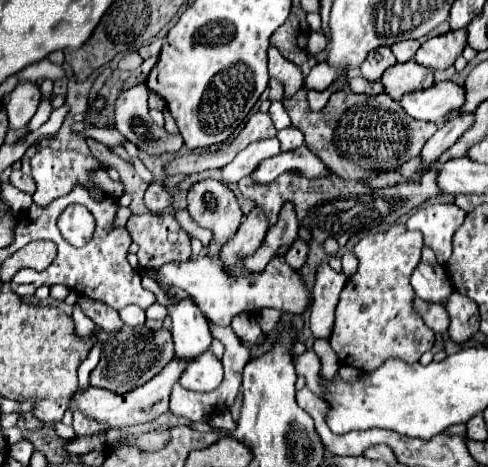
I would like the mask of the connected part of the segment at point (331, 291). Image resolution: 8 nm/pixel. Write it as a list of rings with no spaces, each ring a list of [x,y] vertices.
[[[322,262],[316,270],[314,280],[314,304],[310,312],[310,330],[314,338],[328,338],[330,328],[334,324],[334,308],[338,304],[338,296],[346,284],[344,272],[334,272],[328,262]]]

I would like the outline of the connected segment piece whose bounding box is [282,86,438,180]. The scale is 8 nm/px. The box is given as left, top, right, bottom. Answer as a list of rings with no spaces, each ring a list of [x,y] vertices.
[[[302,86],[294,96],[284,96],[282,104],[292,118],[292,126],[304,134],[304,144],[344,180],[364,180],[400,168],[418,156],[424,142],[438,130],[434,122],[410,118],[386,92],[378,96],[362,96],[350,90],[332,94],[326,110],[322,108],[320,112],[310,110],[306,94],[308,88]]]

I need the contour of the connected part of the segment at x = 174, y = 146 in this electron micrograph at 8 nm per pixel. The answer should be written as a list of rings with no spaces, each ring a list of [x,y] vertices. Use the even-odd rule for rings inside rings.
[[[138,84],[126,92],[120,92],[116,100],[116,130],[134,146],[138,146],[148,156],[176,154],[182,148],[180,134],[168,134],[164,128],[156,126],[148,114],[148,94],[146,84]]]

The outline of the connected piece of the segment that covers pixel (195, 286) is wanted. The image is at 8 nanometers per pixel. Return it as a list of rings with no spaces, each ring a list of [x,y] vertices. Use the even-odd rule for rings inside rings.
[[[198,256],[196,260],[190,260],[190,262],[164,264],[158,270],[158,274],[164,286],[168,284],[168,286],[178,286],[186,290],[196,300],[200,310],[218,326],[230,326],[232,318],[240,312],[256,314],[262,308],[276,308],[280,312],[298,316],[298,314],[304,314],[304,310],[310,306],[310,300],[312,300],[310,288],[306,286],[302,276],[296,270],[292,270],[284,258],[278,258],[278,256],[270,260],[264,272],[258,272],[258,274],[250,272],[246,276],[234,276],[226,272],[222,262],[210,256]]]

